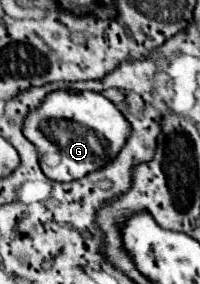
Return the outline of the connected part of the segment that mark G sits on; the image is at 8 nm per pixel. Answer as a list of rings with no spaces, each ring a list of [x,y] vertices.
[[[55,90],[25,116],[21,132],[37,148],[43,174],[57,182],[69,182],[109,164],[129,136],[129,122],[97,92]]]

